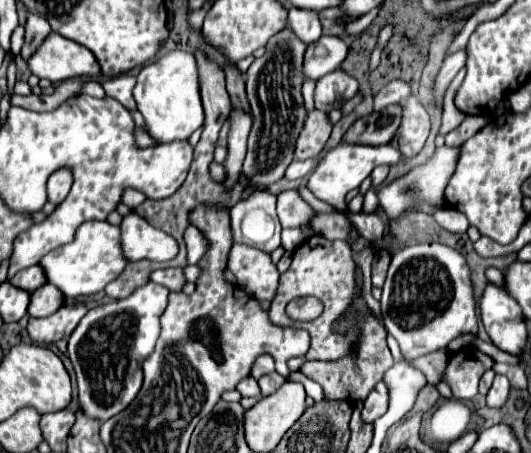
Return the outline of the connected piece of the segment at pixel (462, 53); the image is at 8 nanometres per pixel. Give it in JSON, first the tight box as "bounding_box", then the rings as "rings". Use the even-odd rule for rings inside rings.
{"bounding_box":[435,47,467,101],"rings":[[[467,47],[455,51],[451,57],[445,59],[443,63],[443,69],[435,81],[435,99],[441,101],[443,99],[443,91],[447,89],[447,85],[451,83],[451,79],[457,75],[457,71],[465,65],[465,59],[467,59]]]}

